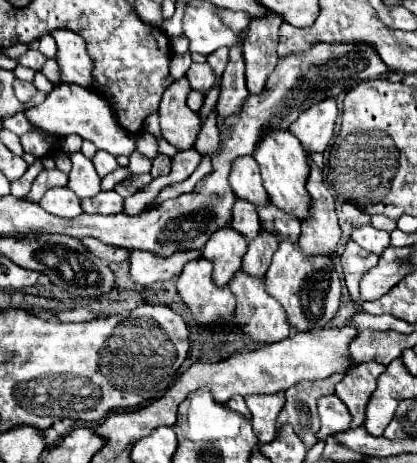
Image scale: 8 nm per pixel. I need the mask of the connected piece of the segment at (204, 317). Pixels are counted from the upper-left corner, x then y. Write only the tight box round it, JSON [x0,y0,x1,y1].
[176,257,236,327]

